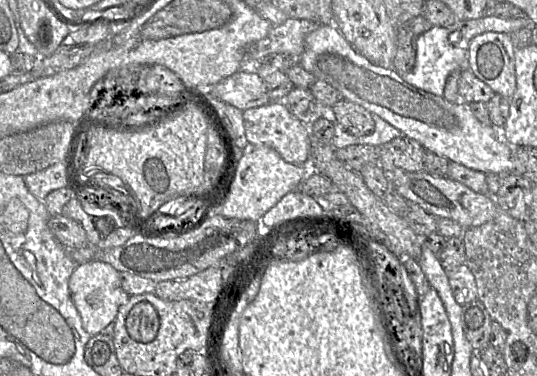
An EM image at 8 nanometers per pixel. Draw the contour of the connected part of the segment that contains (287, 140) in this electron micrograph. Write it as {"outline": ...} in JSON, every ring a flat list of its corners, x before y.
{"outline":[[269,102,266,105,243,111,245,136,248,146,267,146,274,149,286,162,308,165,311,148,309,126,302,123,287,108,285,102]]}

